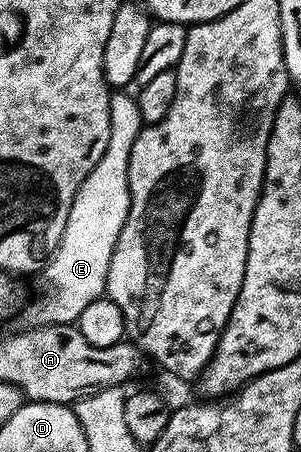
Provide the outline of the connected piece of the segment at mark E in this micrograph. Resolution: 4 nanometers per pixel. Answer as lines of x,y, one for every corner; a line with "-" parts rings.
123,90
111,92
109,146
105,146
101,162
89,170
73,198
73,206
69,206
69,218
65,222
61,242
41,272
41,276
47,279
47,289
27,309
22,309
24,325
40,328
46,324
75,324
81,310
107,291
109,262
131,205
127,173
129,154
133,150
133,142
137,142
137,134
145,127
138,99
127,94

